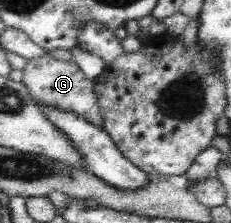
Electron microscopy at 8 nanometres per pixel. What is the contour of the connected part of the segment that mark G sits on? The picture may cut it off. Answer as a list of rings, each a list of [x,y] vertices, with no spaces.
[[[45,54],[27,61],[22,70],[21,82],[36,102],[46,104],[51,108],[63,108],[69,112],[76,112],[93,124],[103,124],[103,117],[101,117],[101,111],[97,105],[97,97],[93,91],[95,80],[87,79],[75,61],[60,61],[50,54]]]

